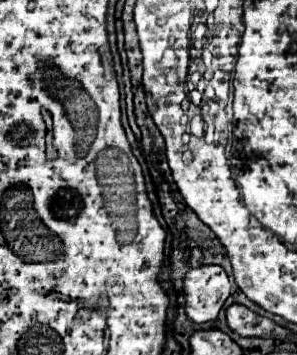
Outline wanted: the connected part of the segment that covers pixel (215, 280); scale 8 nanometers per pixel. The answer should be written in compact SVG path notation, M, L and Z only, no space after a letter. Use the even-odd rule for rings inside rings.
M221 266L191 268L183 276L185 312L191 322L215 320L231 294L231 284Z

